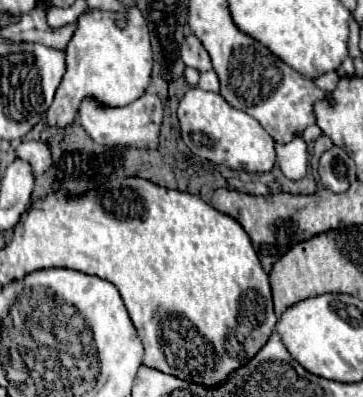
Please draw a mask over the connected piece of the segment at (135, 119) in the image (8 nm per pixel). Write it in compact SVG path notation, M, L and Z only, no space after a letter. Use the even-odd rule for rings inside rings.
M145 93L141 99L133 101L131 105L125 107L101 107L93 99L83 99L81 109L79 109L79 123L87 131L87 135L107 147L135 147L135 149L155 149L159 145L159 135L161 135L161 123L163 123L163 101L153 95Z

